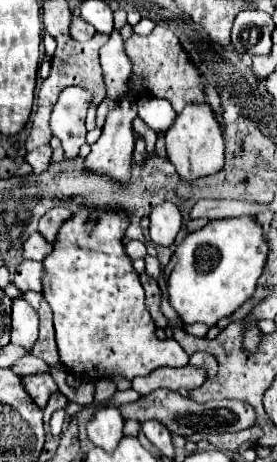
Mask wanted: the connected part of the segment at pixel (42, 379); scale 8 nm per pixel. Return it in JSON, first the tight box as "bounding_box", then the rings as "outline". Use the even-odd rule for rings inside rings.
{"bounding_box":[22,373,58,409],"outline":[[[36,373],[36,375],[26,375],[22,377],[22,383],[26,387],[26,391],[30,393],[30,397],[34,399],[34,403],[44,409],[50,395],[58,391],[58,385],[56,381],[52,379],[50,373]]]}

